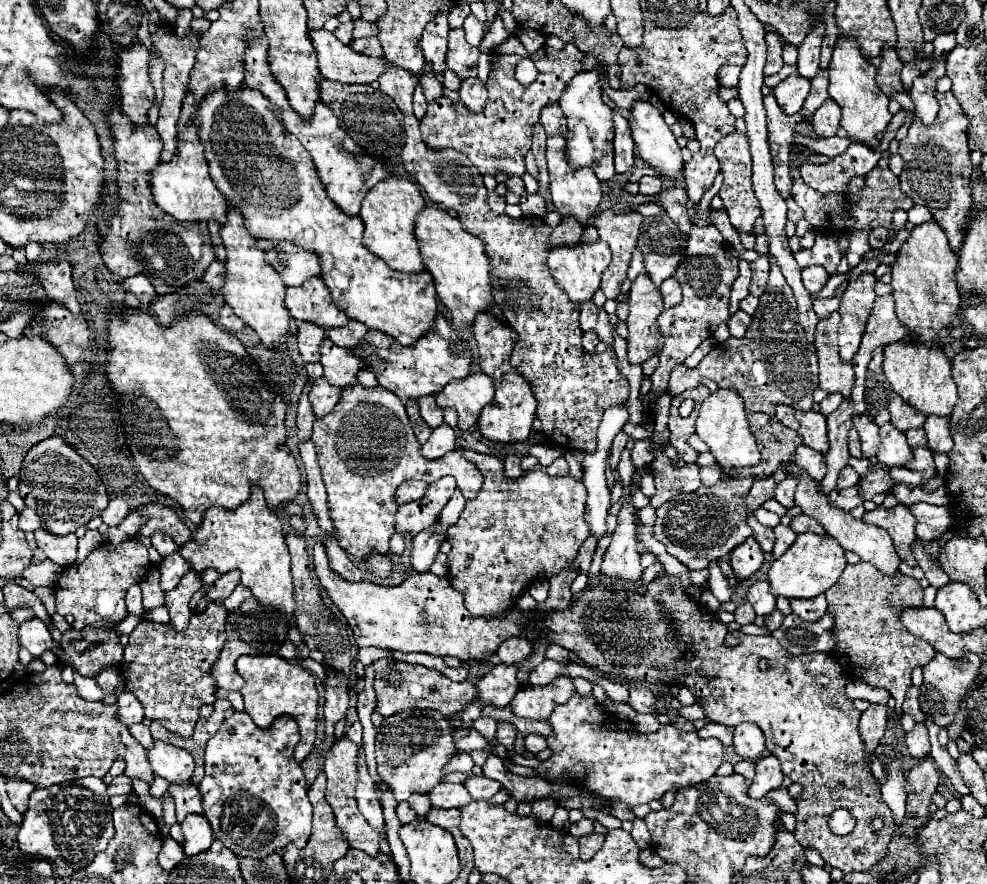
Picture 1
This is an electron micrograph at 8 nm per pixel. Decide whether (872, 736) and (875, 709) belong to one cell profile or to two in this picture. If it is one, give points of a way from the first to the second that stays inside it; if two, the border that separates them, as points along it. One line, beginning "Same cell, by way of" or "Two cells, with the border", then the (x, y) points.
Same cell, by way of (870, 722)

